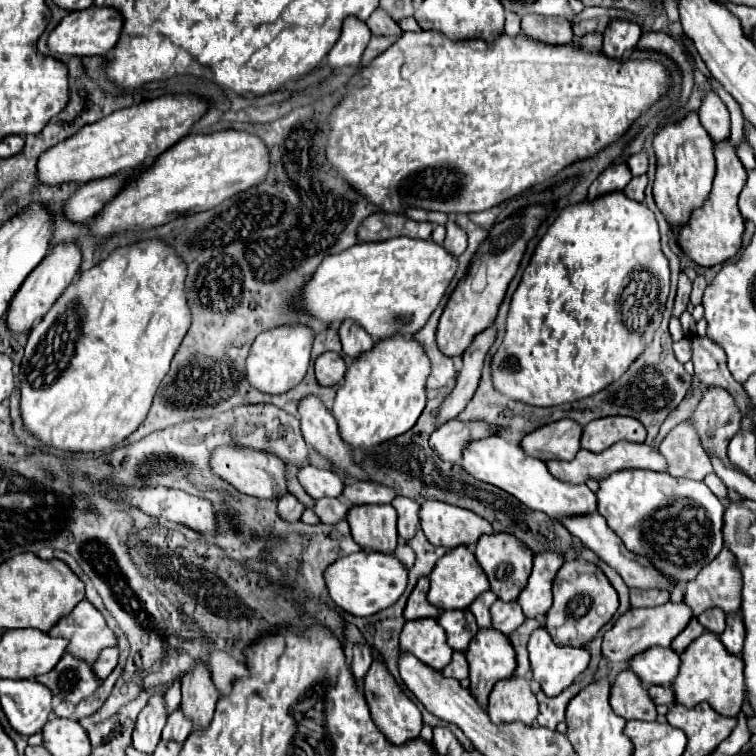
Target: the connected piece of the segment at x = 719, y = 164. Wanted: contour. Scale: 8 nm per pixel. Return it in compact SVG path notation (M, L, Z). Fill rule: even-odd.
M726 141L714 143L714 157L716 157L716 177L712 191L706 199L706 203L698 209L692 211L690 219L686 225L680 227L680 247L682 251L698 265L702 267L712 267L718 263L724 263L726 259L734 257L736 251L740 249L742 243L742 233L744 233L744 219L738 211L738 195L746 183L746 169L742 161L736 155L734 145Z

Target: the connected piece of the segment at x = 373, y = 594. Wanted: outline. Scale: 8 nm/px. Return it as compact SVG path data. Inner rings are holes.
M358 551L334 561L326 569L324 579L330 599L342 611L356 617L368 617L398 601L398 597L406 589L408 571L394 555L380 555L376 551Z

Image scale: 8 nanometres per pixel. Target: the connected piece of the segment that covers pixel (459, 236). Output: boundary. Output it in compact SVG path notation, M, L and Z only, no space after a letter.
M450 219L448 225L446 225L446 241L444 241L444 247L448 251L452 251L452 255L462 255L464 249L466 249L466 233Z

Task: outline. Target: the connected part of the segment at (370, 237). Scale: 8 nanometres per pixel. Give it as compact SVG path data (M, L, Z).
M372 213L358 227L358 241L386 241L392 237L414 237L414 239L430 239L434 225L412 221L404 215L388 215L388 213Z

